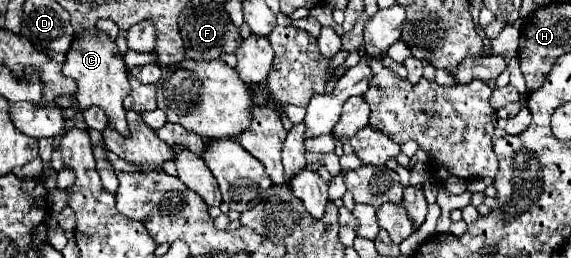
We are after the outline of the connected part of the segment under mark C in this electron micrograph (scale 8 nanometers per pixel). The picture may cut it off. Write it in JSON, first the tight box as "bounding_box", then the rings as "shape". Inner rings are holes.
{"bounding_box":[63,30,131,136],"shape":[[[97,30],[83,32],[81,36],[75,36],[75,42],[73,42],[71,50],[67,52],[67,60],[63,64],[63,74],[73,78],[77,84],[75,102],[77,102],[79,110],[99,106],[107,116],[107,124],[111,128],[115,128],[121,136],[129,136],[123,100],[125,100],[125,96],[129,96],[131,86],[129,86],[123,58],[117,56],[115,42],[111,42],[105,34],[101,34]]]}

